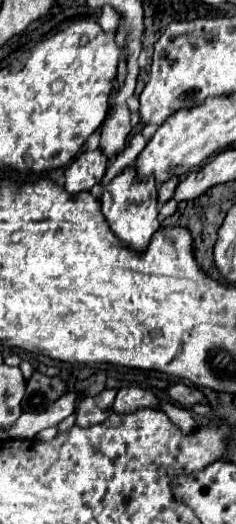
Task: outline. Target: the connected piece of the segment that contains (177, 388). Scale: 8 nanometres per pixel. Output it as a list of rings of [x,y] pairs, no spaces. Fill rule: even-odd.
[[[172,383],[172,385],[168,385],[166,393],[170,395],[170,399],[180,403],[184,409],[190,409],[194,403],[206,403],[206,397],[198,389],[188,387],[184,383]]]

